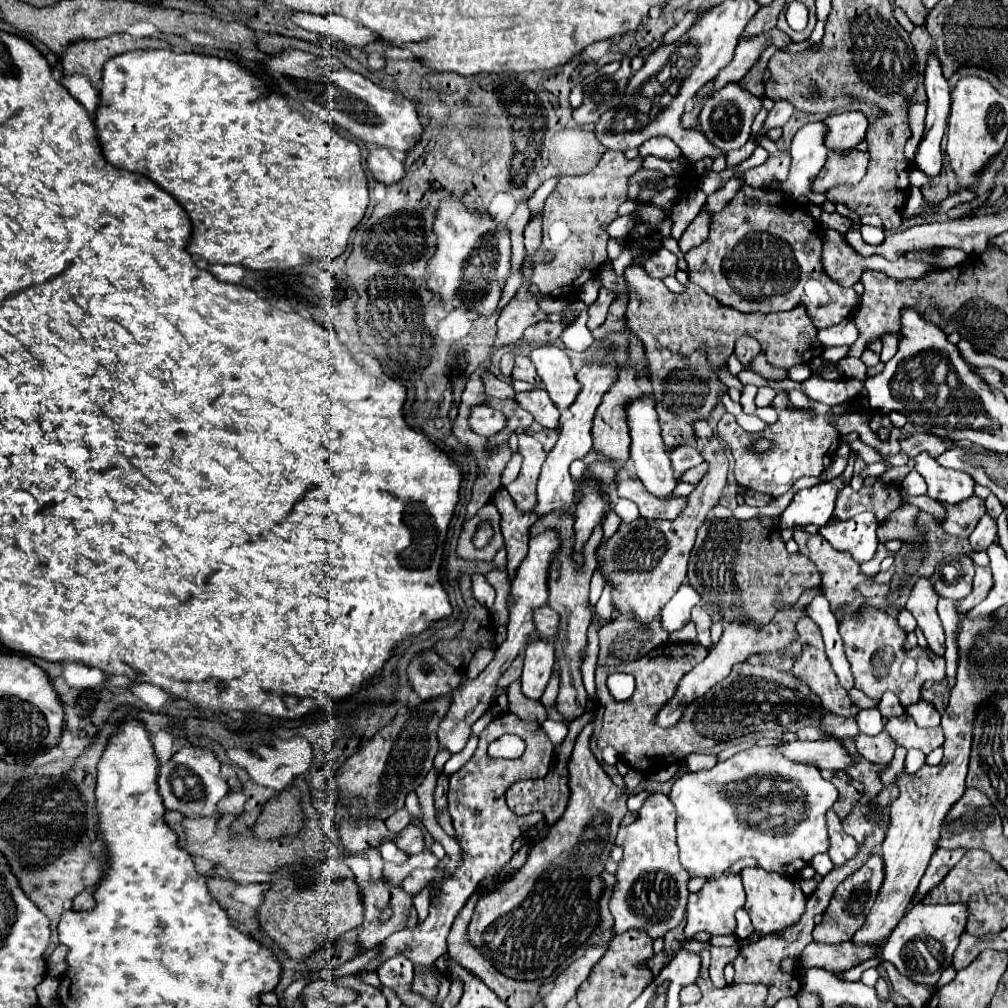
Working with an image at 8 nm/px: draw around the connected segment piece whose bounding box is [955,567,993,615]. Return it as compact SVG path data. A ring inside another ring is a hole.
M977 567L975 579L973 579L973 591L965 599L961 599L961 601L955 603L957 613L965 615L969 609L973 609L977 603L981 603L987 597L987 593L989 593L991 587L993 587L991 569L989 567Z

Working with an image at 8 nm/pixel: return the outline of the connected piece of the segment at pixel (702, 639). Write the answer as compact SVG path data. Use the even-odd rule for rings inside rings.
M697 605L697 607L693 607L693 611L691 611L691 621L693 621L695 627L697 627L699 643L701 643L703 647L709 647L709 645L711 645L711 637L709 637L711 615L709 615L701 605Z

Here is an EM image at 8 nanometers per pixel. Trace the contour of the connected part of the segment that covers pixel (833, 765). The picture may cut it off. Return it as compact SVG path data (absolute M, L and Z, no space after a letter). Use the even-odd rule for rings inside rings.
M833 739L827 741L783 741L775 745L787 759L813 765L817 769L845 769L853 763L851 755Z

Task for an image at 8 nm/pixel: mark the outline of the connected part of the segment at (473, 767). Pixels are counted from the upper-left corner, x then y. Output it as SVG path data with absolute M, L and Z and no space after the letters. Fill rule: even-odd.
M501 713L485 727L485 731L479 735L479 747L471 757L471 761L449 777L449 785L453 791L449 793L449 811L453 815L453 827L457 833L455 839L461 847L461 865L453 875L445 875L443 871L415 869L413 875L405 879L403 889L413 897L419 895L423 889L439 889L439 893L429 903L427 919L421 925L417 925L413 931L403 931L403 935L393 933L391 937L387 937L383 957L373 965L365 967L365 971L375 971L385 959L393 957L397 951L409 957L415 965L433 965L441 955L447 953L445 939L449 935L451 923L457 917L459 909L469 899L469 895L477 889L477 885L483 879L495 879L497 873L501 873L501 869L513 857L513 841L519 835L523 835L525 829L537 825L543 819L541 813L529 813L517 817L505 805L507 787L521 779L545 777L551 765L551 757L553 757L553 743L547 739L541 725L537 723L517 719L517 715L513 713ZM505 733L521 737L525 741L525 753L519 759L487 759L487 745Z

